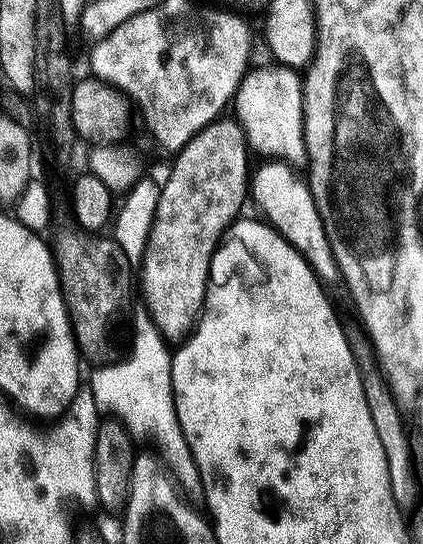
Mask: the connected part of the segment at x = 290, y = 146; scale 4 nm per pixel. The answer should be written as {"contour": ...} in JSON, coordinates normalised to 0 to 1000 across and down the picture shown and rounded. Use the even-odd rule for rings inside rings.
{"contour":[[[636,118],[631,125],[586,131],[551,178],[556,217],[582,246],[586,270],[636,290],[693,301],[723,300],[726,272],[716,243],[716,156],[695,127]]]}

